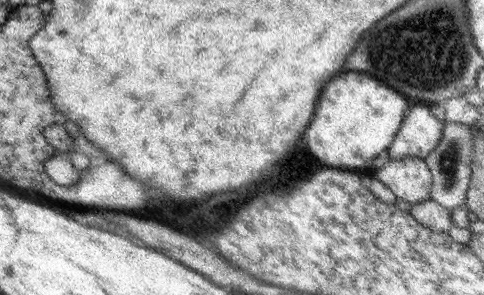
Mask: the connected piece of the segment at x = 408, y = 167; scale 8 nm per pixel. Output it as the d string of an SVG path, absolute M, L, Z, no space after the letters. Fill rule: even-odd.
M422 158L390 159L378 169L376 179L387 186L394 196L412 206L431 198L433 176Z

